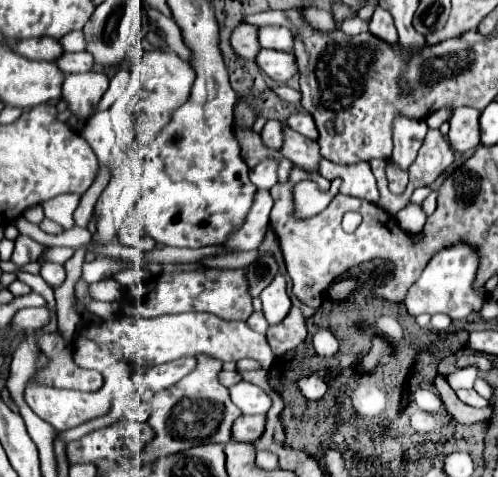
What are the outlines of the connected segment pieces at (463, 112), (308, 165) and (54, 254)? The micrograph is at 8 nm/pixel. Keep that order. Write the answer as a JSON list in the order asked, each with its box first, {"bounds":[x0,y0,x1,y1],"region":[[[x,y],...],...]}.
[{"bounds":[449,107,481,151],"region":[[[471,107],[453,111],[449,119],[449,143],[455,151],[469,151],[479,145],[479,115],[481,111]]]},{"bounds":[281,123,321,171],"region":[[[283,123],[283,149],[281,153],[291,159],[301,169],[317,171],[317,163],[321,159],[317,141],[311,141],[299,133],[295,133],[287,123]]]},{"bounds":[47,247,75,265],"region":[[[53,247],[47,251],[47,259],[63,265],[67,259],[71,259],[73,253],[75,253],[75,249],[71,249],[71,247]]]}]

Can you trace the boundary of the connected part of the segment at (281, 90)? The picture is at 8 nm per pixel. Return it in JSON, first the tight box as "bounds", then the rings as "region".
{"bounds":[273,85,301,103],"region":[[[281,85],[281,87],[275,87],[273,91],[275,91],[283,101],[287,101],[287,103],[297,103],[297,101],[301,101],[301,93],[295,91],[295,89],[291,89],[291,87]]]}

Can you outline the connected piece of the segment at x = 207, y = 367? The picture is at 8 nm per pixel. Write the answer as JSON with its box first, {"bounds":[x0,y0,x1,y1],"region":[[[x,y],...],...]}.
{"bounds":[143,357,241,461],"region":[[[197,357],[197,367],[193,373],[183,377],[179,385],[171,385],[171,389],[165,389],[163,393],[155,393],[151,399],[151,419],[149,425],[155,429],[155,439],[151,441],[151,449],[145,449],[143,461],[153,461],[161,455],[171,455],[177,451],[185,451],[195,445],[205,445],[205,443],[227,443],[231,441],[231,425],[233,421],[241,415],[241,411],[231,403],[227,387],[223,387],[217,381],[217,373],[221,371],[221,361],[211,361],[211,357]]]}

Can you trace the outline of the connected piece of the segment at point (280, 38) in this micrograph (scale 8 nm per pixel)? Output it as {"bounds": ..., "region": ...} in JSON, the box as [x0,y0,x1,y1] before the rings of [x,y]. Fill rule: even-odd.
{"bounds":[257,27,293,51],"region":[[[259,27],[257,31],[259,45],[265,49],[275,49],[275,51],[291,51],[293,49],[293,37],[291,31],[285,27]]]}

